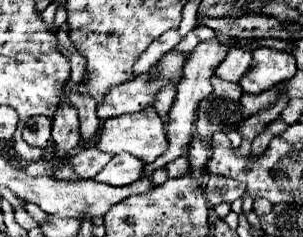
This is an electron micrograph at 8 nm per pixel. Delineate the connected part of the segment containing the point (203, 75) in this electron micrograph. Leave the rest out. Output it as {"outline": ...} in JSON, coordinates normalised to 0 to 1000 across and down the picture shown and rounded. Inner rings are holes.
{"outline":[[[703,165],[703,173],[663,173],[657,198],[644,198],[644,215],[637,215],[637,224],[624,232],[624,249],[611,257],[617,274],[604,274],[604,325],[597,325],[597,342],[584,350],[584,401],[578,401],[571,451],[564,451],[564,468],[558,468],[558,511],[545,519],[545,570],[551,570],[558,620],[551,620],[551,637],[545,637],[518,679],[505,679],[505,688],[492,688],[492,696],[472,705],[472,747],[498,747],[498,730],[505,730],[512,713],[538,713],[558,679],[571,679],[571,671],[584,671],[584,662],[604,654],[617,603],[624,603],[630,578],[637,578],[650,451],[657,451],[657,435],[663,435],[677,409],[690,409],[690,401],[703,392],[703,359],[696,359],[690,333],[696,333],[696,316],[710,308],[723,257],[736,257],[736,241],[749,232],[749,207],[756,207],[756,198],[729,190],[716,165]]]}

